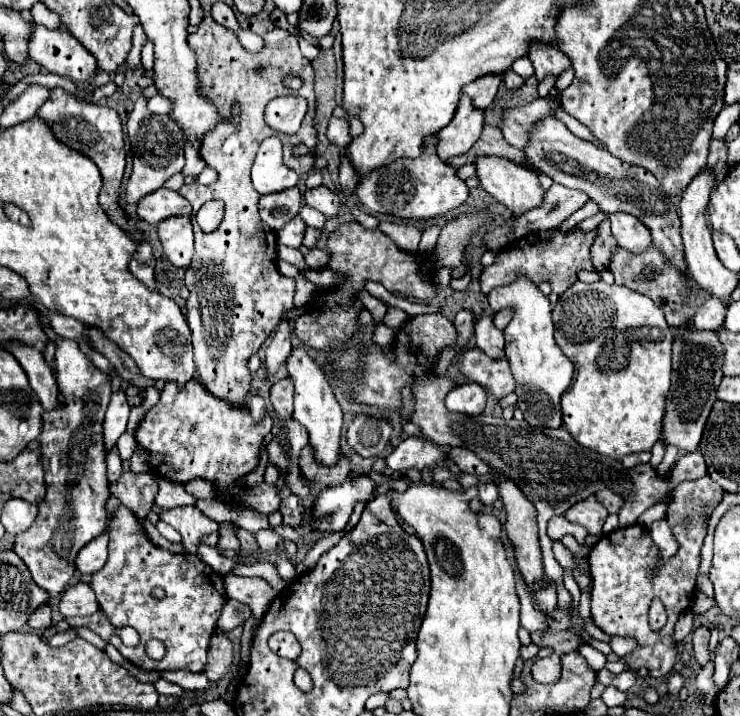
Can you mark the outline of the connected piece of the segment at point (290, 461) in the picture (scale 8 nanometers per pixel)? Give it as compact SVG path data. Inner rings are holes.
M294 418L288 420L274 420L272 426L272 442L268 444L266 452L270 454L270 462L276 462L278 468L288 470L286 482L294 494L298 494L302 500L310 498L310 488L304 486L300 480L300 466L298 466L298 454L308 444L308 430L300 426Z

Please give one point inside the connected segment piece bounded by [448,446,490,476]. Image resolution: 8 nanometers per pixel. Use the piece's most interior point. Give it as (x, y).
(467, 462)

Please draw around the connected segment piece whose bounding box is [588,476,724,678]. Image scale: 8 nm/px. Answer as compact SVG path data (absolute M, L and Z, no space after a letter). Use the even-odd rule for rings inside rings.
M704 476L694 482L684 482L674 488L674 502L668 506L666 520L672 528L679 550L672 560L660 560L658 546L652 542L646 526L618 528L604 534L590 550L590 578L592 578L592 620L608 636L622 636L636 640L636 648L624 656L624 662L632 668L648 668L652 678L662 678L670 674L676 664L676 640L674 624L678 616L690 608L694 598L694 584L700 564L700 548L708 532L708 520L712 510L720 504L724 490ZM654 598L660 598L668 612L668 622L658 632L648 626L648 608Z

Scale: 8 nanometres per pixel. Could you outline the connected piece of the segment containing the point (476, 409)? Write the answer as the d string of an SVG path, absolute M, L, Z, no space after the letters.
M468 382L450 390L450 394L446 396L446 408L462 414L480 414L486 408L486 400L486 390L480 384Z

